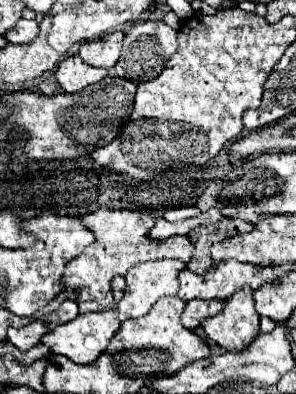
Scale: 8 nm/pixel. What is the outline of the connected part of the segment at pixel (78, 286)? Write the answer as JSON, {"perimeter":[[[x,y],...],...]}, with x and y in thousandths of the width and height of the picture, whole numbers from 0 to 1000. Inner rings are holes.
{"perimeter":[[[338,528],[324,538],[257,548],[318,599],[324,609],[284,629],[270,650],[230,665],[223,690],[216,690],[216,736],[169,761],[149,777],[149,792],[176,792],[203,777],[209,761],[250,761],[250,766],[284,766],[284,761],[324,761],[345,777],[365,777],[378,766],[372,746],[372,706],[378,701],[419,701],[432,680],[453,670],[480,670],[500,660],[554,660],[554,655],[608,655],[615,665],[635,665],[649,650],[649,614],[635,599],[581,599],[561,609],[507,609],[500,584],[520,569],[520,553],[486,538],[446,538],[446,533],[365,533]]]}

